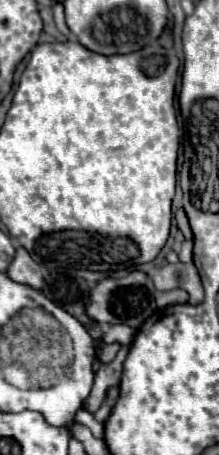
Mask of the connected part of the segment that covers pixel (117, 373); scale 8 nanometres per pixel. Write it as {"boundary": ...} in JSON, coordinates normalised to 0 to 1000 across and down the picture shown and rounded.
{"boundary":[[[562,760],[525,791],[498,796],[498,800],[470,800],[443,822],[434,822],[434,844],[425,844],[425,857],[416,857],[416,870],[397,875],[388,884],[388,901],[452,901],[452,892],[470,888],[479,879],[479,866],[507,848],[543,844],[543,831],[553,831],[553,804],[562,804],[562,791],[580,787],[580,774],[589,774],[589,760]]]}

